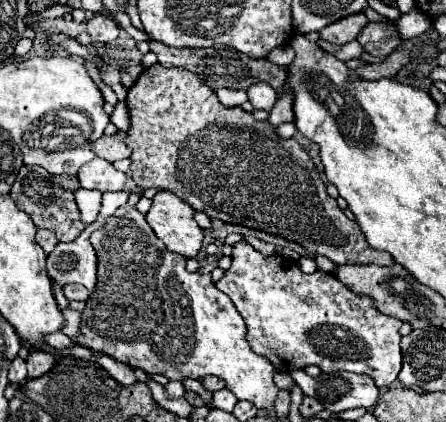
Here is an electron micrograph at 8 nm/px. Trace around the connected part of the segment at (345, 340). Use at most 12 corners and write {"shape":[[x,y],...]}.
{"shape":[[236,243],[216,283],[276,371],[396,381],[400,319]]}

